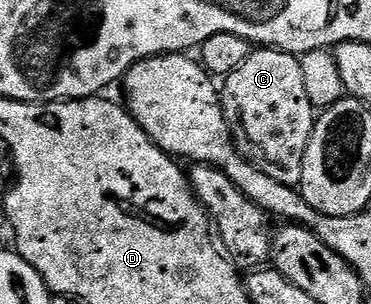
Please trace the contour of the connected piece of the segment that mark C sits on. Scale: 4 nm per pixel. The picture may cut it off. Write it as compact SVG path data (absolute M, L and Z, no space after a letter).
M256 49L246 57L246 61L242 61L242 65L238 65L238 69L234 69L234 73L226 76L223 83L222 91L226 96L227 106L236 110L236 119L240 122L249 145L256 150L254 159L260 170L282 181L287 187L296 187L302 177L306 149L310 145L312 130L315 129L318 118L317 108L313 107L310 97L307 96L299 58L286 51Z

